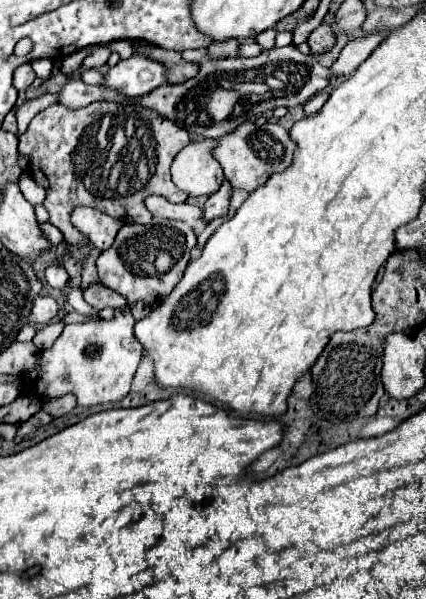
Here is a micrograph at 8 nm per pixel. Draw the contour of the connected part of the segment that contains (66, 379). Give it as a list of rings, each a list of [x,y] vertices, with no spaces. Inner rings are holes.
[[[129,308],[115,310],[113,320],[67,324],[55,344],[39,354],[37,366],[31,370],[33,382],[45,382],[45,388],[37,388],[37,394],[57,398],[71,392],[81,406],[123,400],[131,390],[131,380],[141,360],[141,344],[133,334],[133,324],[135,318]]]

